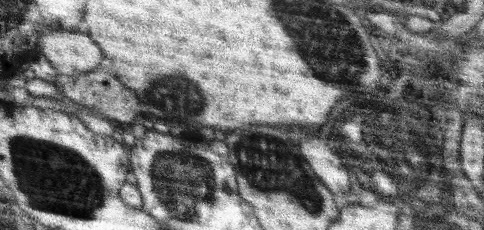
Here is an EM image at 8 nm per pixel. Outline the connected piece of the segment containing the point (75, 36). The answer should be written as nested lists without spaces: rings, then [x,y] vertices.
[[[44,29],[39,36],[41,52],[64,77],[87,74],[107,64],[107,57],[90,34]]]

